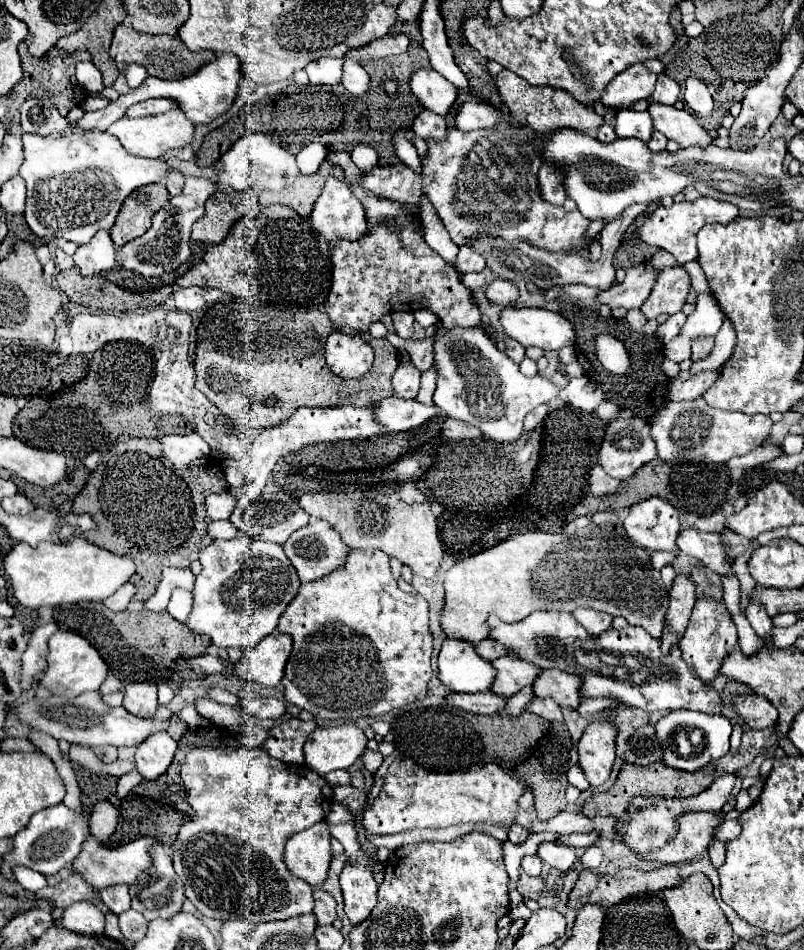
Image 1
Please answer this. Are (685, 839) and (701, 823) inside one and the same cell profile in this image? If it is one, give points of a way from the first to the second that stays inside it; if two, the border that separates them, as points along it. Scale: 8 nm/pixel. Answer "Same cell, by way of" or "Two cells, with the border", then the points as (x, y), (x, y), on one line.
Same cell, by way of (692, 832)

